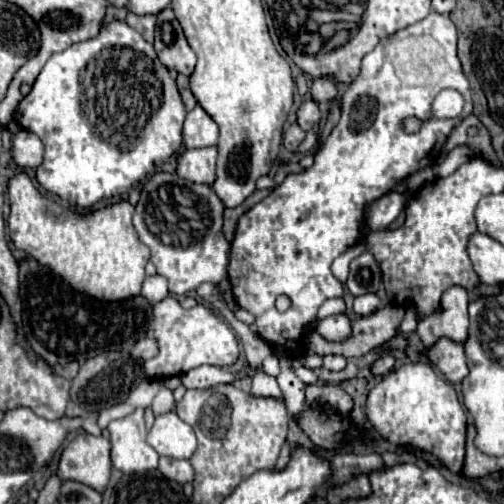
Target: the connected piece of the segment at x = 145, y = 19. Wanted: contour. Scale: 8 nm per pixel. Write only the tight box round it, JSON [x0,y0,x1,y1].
[125,12,155,42]

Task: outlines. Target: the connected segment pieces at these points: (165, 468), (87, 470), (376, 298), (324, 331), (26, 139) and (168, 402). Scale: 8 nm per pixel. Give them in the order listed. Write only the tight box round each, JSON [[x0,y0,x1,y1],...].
[[159,458,193,484],[57,434,111,492],[353,294,381,316],[317,312,351,340],[13,130,45,168],[151,388,175,416]]

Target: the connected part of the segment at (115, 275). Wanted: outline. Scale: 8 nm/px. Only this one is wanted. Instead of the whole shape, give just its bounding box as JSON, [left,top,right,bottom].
[7,172,149,300]

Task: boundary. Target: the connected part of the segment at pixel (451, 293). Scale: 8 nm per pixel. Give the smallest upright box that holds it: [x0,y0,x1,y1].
[417,286,469,346]

